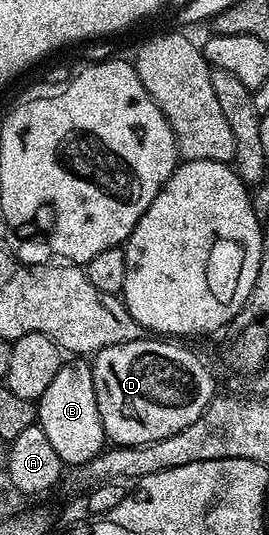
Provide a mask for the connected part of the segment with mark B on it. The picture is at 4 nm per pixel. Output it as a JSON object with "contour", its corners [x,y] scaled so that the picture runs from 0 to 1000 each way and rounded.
{"contour":[[[257,671],[219,686],[204,708],[160,731],[138,751],[138,783],[190,836],[204,836],[219,858],[245,869],[312,873],[394,837],[398,819],[368,783],[368,753],[353,738],[346,686],[316,671]]]}

